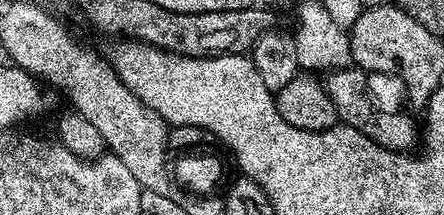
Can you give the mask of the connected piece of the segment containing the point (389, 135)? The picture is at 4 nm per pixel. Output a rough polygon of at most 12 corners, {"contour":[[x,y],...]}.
{"contour":[[331,70],[325,91],[337,118],[391,151],[411,152],[419,124],[380,111],[367,72]]}

